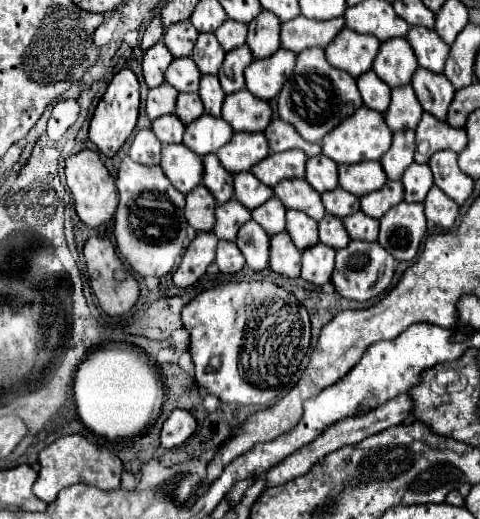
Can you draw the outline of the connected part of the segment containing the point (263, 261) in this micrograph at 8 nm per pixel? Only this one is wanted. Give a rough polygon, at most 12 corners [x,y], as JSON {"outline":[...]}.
{"outline":[[254,220],[236,244],[254,270],[268,266],[270,236]]}

